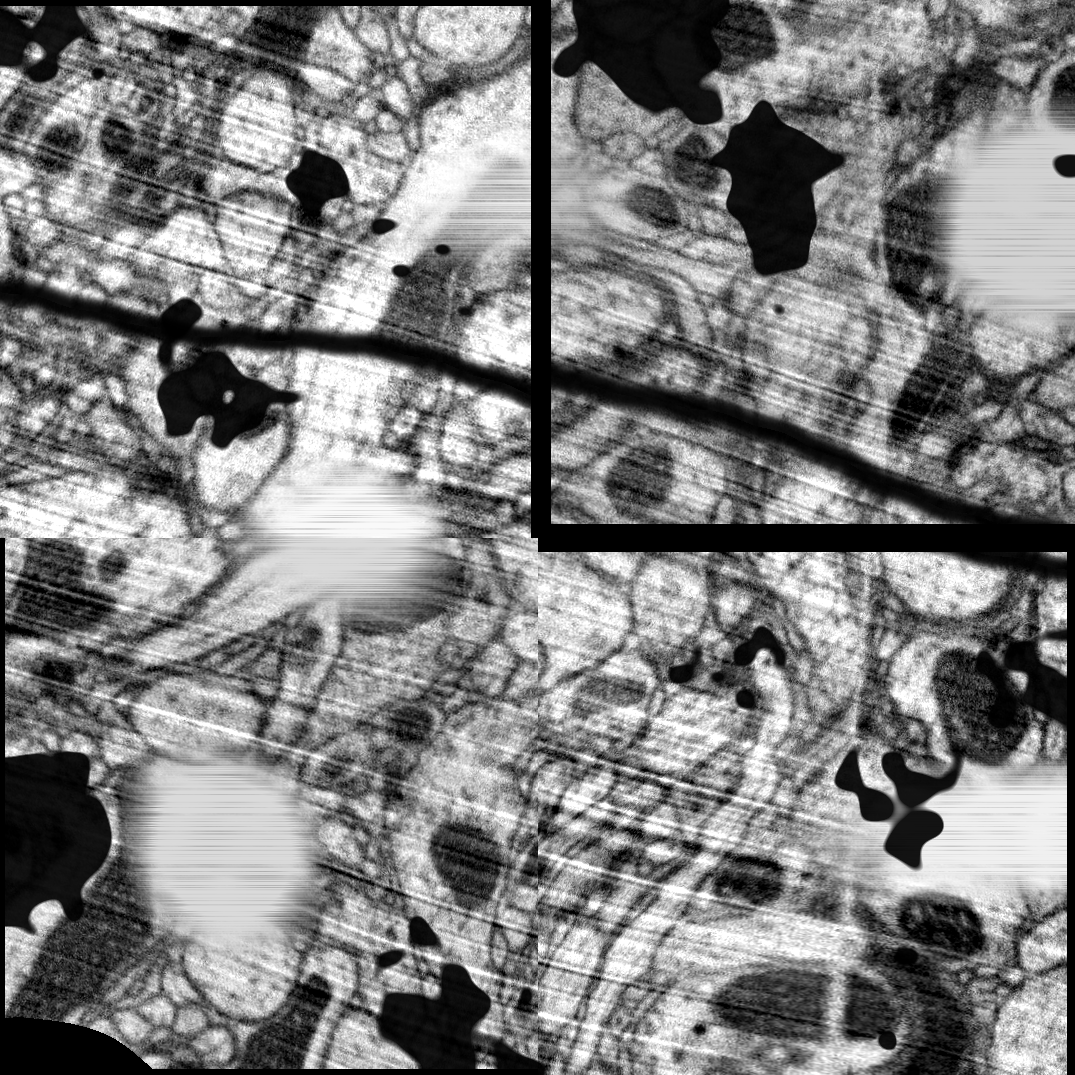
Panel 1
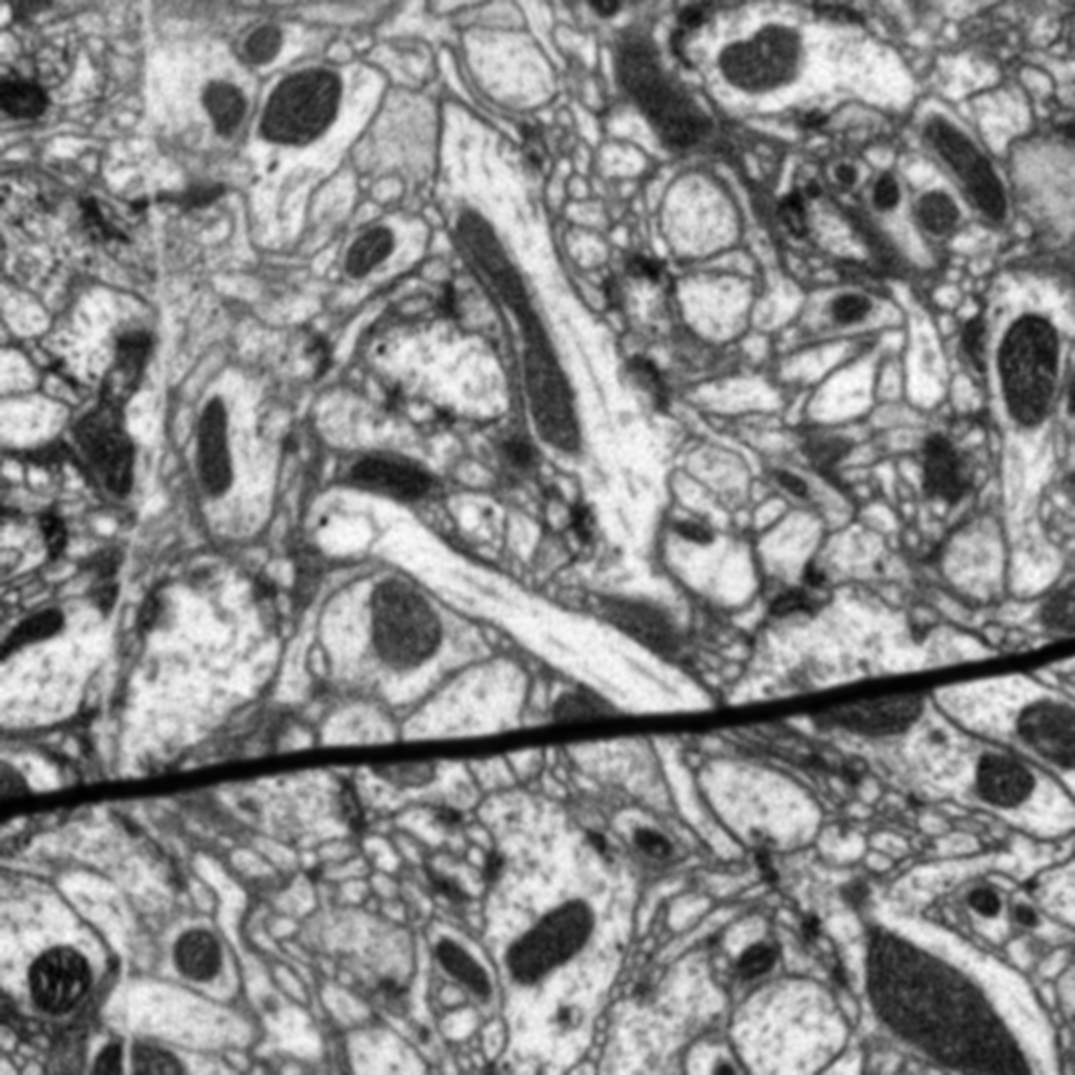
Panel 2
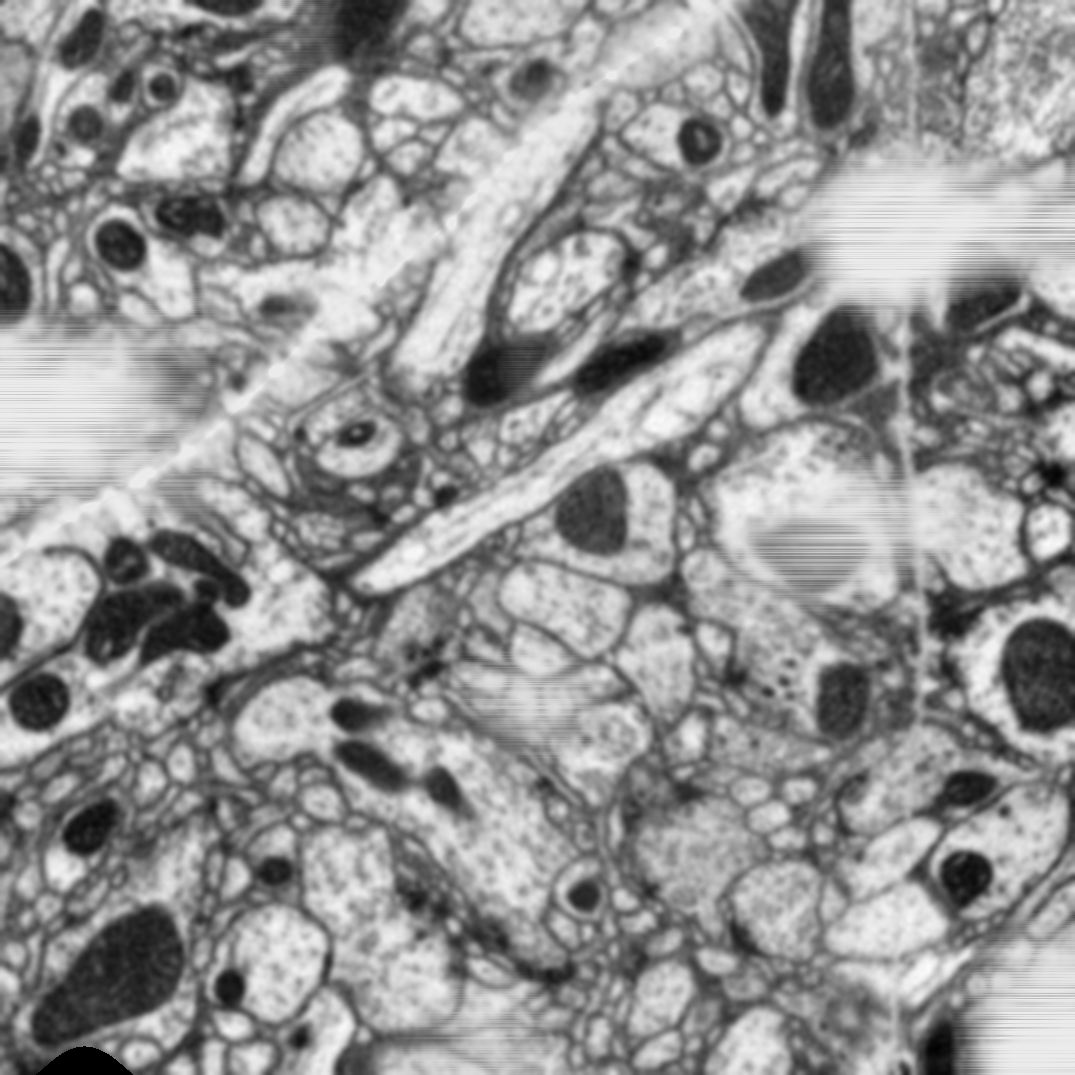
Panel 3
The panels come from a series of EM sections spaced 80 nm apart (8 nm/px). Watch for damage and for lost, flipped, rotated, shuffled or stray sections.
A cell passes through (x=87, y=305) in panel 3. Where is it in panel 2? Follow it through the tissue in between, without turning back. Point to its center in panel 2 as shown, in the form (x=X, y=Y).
(x=968, y=400)

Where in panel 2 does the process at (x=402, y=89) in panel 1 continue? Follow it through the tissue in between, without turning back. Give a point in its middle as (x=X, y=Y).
(x=556, y=192)

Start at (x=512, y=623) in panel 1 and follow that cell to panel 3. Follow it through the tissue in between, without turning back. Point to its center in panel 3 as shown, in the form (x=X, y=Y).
(x=535, y=654)

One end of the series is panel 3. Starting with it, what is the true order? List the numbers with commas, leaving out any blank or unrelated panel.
3, 2, 1

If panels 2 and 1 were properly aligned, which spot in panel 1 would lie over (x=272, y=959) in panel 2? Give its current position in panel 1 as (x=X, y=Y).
(x=666, y=881)

